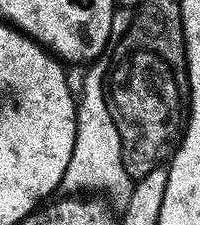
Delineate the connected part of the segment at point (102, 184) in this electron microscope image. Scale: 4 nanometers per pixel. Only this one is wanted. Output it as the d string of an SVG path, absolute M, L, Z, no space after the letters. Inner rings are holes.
M97 67L86 71L76 102L77 133L74 135L73 152L60 183L60 192L65 195L100 193L114 206L123 207L132 195L134 180L125 171L120 135L112 121L104 78L102 81Z

